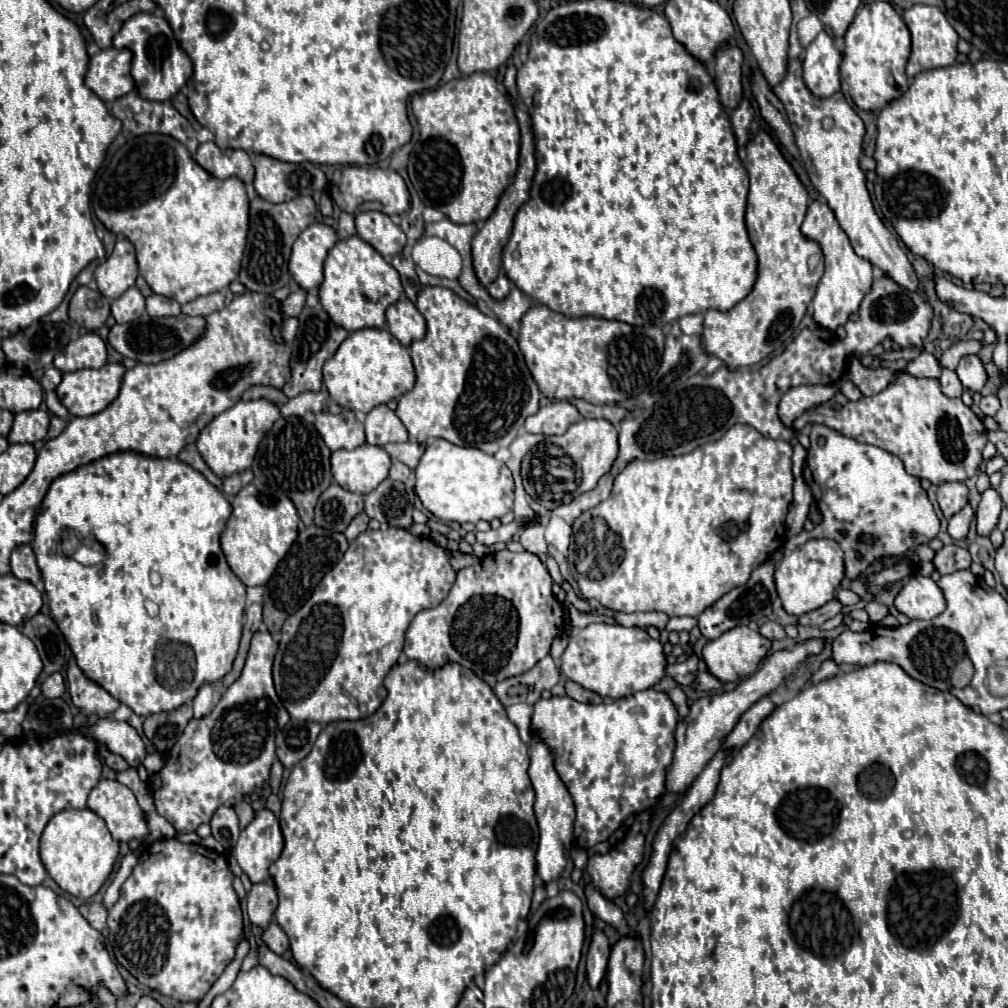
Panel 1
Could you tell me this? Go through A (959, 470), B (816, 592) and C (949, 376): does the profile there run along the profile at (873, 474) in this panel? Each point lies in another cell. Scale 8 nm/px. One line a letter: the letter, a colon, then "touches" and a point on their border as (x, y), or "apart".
A: touches (869, 444)
B: touches (828, 538)
C: apart

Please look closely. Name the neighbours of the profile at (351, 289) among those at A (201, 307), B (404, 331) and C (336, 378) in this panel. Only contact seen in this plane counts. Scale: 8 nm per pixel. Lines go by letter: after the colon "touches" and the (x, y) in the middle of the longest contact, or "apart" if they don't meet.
A: apart
B: touches (386, 309)
C: touches (367, 327)

